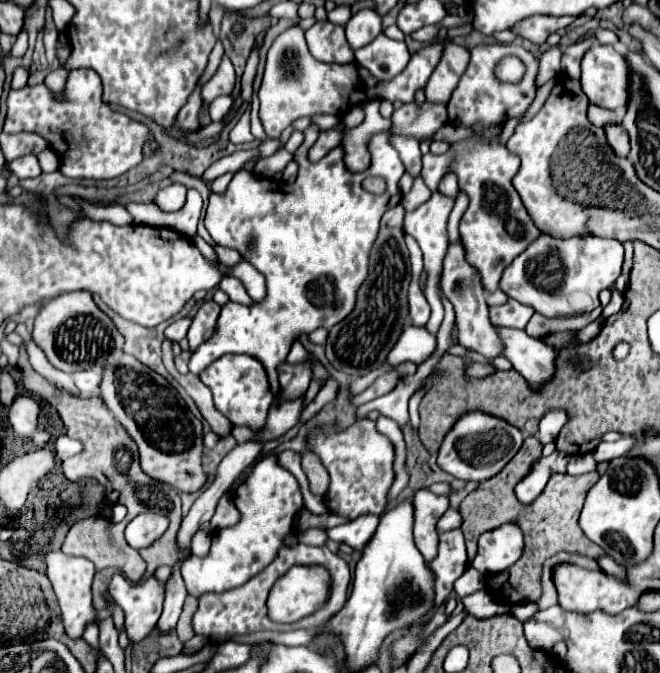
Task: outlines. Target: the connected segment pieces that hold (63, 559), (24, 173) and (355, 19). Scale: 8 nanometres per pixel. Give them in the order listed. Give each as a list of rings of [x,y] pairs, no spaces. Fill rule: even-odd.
[[[61,550],[57,552],[49,552],[45,556],[47,562],[47,578],[53,584],[55,596],[59,600],[61,612],[63,612],[63,622],[65,622],[65,632],[69,638],[81,638],[87,624],[97,622],[97,610],[93,606],[93,596],[91,596],[91,584],[93,584],[93,576],[95,576],[95,566],[85,560],[85,558],[75,558],[75,556],[67,556]]]
[[[27,154],[27,156],[21,156],[13,162],[9,162],[9,168],[11,172],[17,176],[17,178],[35,178],[41,174],[41,166],[39,166],[39,160],[37,156],[33,154]]]
[[[363,8],[357,14],[351,16],[351,20],[345,26],[347,42],[353,50],[359,50],[373,42],[381,34],[381,18],[371,8]]]

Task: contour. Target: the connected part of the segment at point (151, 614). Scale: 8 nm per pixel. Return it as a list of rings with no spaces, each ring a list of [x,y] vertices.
[[[115,574],[109,584],[109,594],[125,612],[125,628],[129,640],[143,640],[161,616],[165,586],[155,578],[145,582],[129,582],[121,574]]]

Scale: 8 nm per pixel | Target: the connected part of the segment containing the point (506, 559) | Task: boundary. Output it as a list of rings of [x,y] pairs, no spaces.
[[[503,524],[497,530],[485,532],[479,538],[479,550],[473,560],[473,568],[477,568],[483,576],[497,574],[515,560],[519,560],[523,550],[523,534],[515,524]]]

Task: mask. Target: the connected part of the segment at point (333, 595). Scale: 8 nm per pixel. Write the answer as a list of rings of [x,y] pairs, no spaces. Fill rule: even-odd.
[[[295,544],[295,546],[285,546],[279,550],[277,558],[263,570],[259,572],[257,576],[253,576],[249,582],[245,582],[243,586],[235,588],[235,590],[225,590],[225,592],[211,592],[211,594],[203,594],[199,596],[199,606],[193,614],[193,630],[195,634],[201,634],[201,636],[207,636],[209,640],[215,640],[215,642],[225,642],[229,640],[231,636],[235,634],[251,634],[251,632],[259,632],[259,630],[297,630],[297,628],[317,628],[317,626],[323,626],[333,614],[339,612],[339,608],[343,608],[345,600],[347,600],[347,586],[349,586],[349,580],[351,580],[351,572],[349,572],[349,566],[343,558],[339,558],[339,555],[331,552],[327,546],[319,546],[319,548],[313,548],[313,546],[305,546],[305,544]],[[293,564],[309,565],[309,564],[321,564],[325,566],[329,572],[331,572],[331,592],[329,592],[329,602],[315,614],[311,614],[309,618],[303,618],[295,624],[287,624],[287,626],[279,626],[277,622],[269,620],[267,616],[267,594],[273,586],[273,582],[285,574]]]

